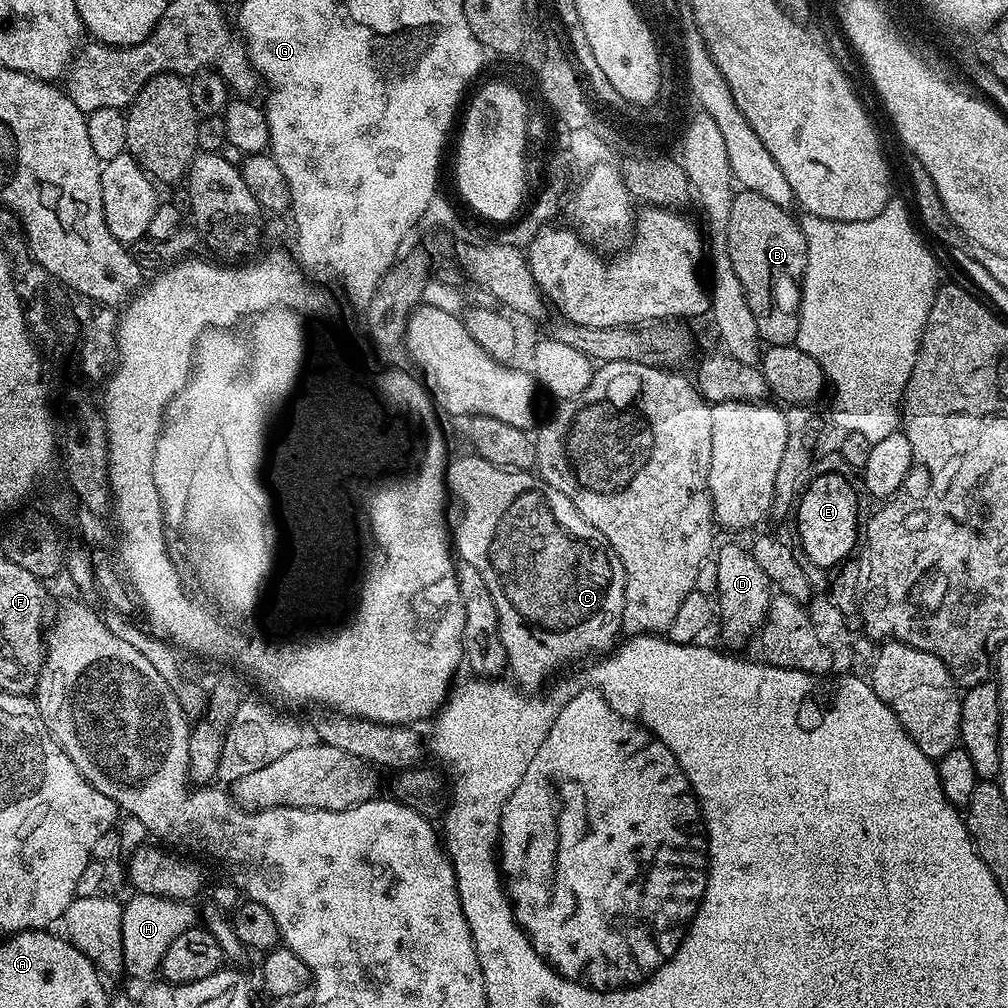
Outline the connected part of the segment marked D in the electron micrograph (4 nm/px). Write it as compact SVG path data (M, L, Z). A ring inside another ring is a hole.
M728 544L716 556L716 594L718 603L718 624L720 620L720 636L729 644L732 650L740 650L744 643L755 637L752 628L764 615L764 606L767 603L767 595L774 592L773 585L769 584L762 566L752 557L747 547L739 548L736 544Z

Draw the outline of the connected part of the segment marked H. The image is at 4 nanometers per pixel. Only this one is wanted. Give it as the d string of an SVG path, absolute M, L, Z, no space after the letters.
M132 894L129 900L123 901L122 914L122 958L124 972L132 976L148 976L159 969L166 950L170 950L170 942L178 938L178 934L186 934L186 930L197 927L198 908L192 902L168 899L165 896Z

